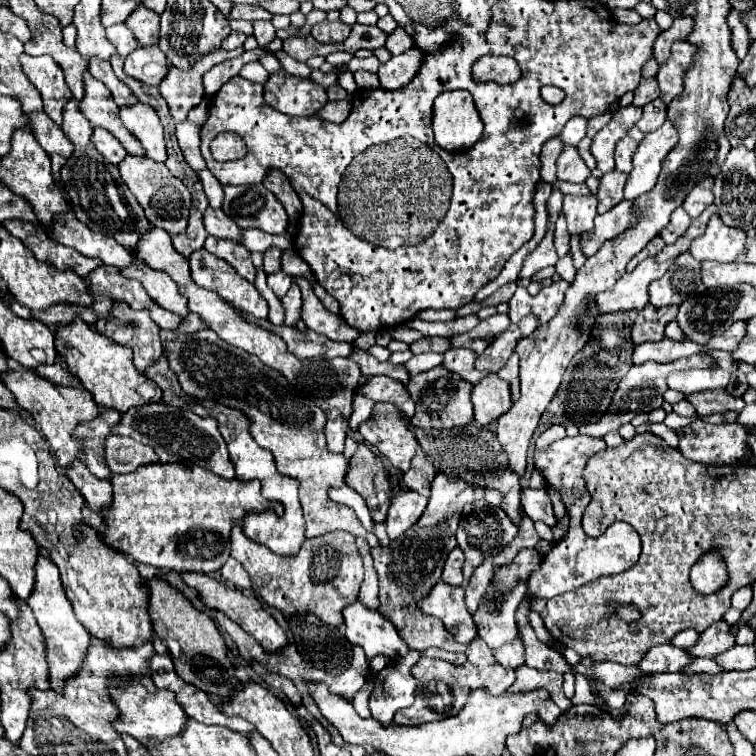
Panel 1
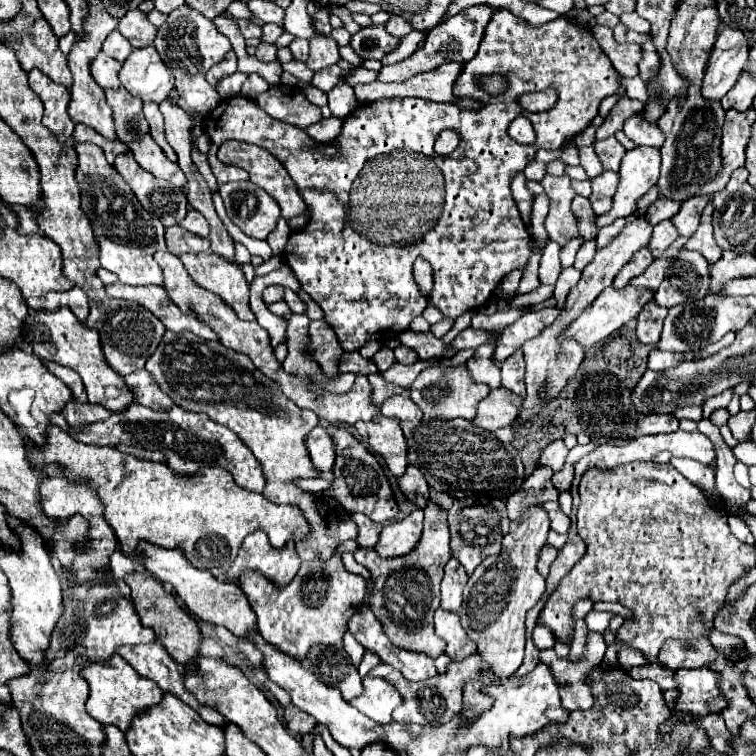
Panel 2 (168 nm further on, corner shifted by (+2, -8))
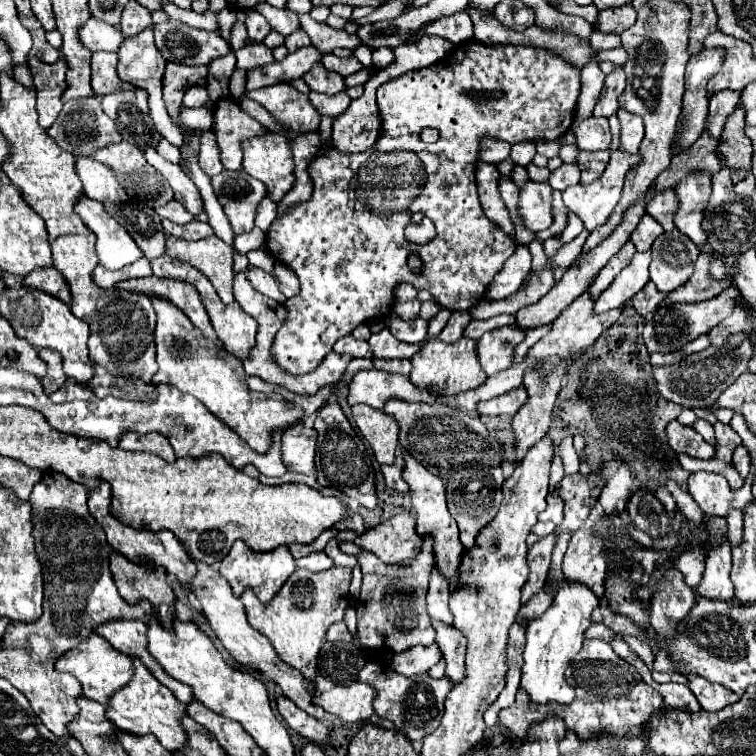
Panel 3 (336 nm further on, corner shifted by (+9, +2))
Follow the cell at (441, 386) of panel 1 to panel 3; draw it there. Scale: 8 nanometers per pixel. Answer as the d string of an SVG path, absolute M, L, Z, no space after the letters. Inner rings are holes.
M462 338L456 344L444 344L440 340L426 342L422 350L412 356L412 372L410 372L412 384L416 388L430 390L436 396L456 396L470 388L478 388L486 380L486 374L478 364L474 344L476 342L470 338Z

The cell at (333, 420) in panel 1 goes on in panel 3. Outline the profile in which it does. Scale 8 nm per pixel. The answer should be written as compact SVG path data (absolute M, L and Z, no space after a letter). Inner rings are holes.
M292 424L282 432L282 458L284 464L302 474L310 474L314 470L318 432L314 428L306 428L304 424Z

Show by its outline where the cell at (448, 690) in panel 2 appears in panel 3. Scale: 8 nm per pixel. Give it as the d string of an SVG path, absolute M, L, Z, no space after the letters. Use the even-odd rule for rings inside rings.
M376 660L366 662L366 666L360 670L358 678L376 688L376 692L378 692L378 696L374 700L376 714L382 716L384 720L390 720L410 740L422 740L424 736L428 736L430 732L434 732L438 728L446 694L454 686L454 682L448 676L432 678L430 674L418 674L418 676L408 678L408 676L394 672L388 664L376 662Z

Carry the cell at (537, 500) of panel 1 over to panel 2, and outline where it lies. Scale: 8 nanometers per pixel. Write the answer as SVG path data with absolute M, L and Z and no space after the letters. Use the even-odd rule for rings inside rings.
M545 502L543 508L545 508L547 514L549 514L551 530L555 530L555 532L559 532L559 534L567 534L571 522L569 522L569 516L565 516L565 514L561 512L559 504L557 504L557 502Z

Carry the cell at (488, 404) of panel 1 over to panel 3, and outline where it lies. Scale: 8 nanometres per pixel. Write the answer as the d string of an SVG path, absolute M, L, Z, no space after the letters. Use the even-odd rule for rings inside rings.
M514 388L502 396L492 398L492 400L478 402L476 410L486 416L514 416L524 402L526 402L526 390Z

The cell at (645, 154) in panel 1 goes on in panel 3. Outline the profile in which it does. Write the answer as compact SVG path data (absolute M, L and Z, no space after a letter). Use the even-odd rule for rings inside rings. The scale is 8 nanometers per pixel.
M614 150L612 152L612 158L610 158L610 162L608 162L608 166L606 166L606 172L602 174L602 178L598 178L598 180L594 180L594 184L576 184L576 186L570 186L562 196L564 196L564 204L568 206L568 210L572 210L582 222L584 222L584 228L588 230L588 232L592 232L596 226L600 226L600 224L604 224L606 220L608 220L608 216L610 216L610 212L614 210L614 204L618 202L618 196L620 196L620 192L622 192L622 184L624 184L624 178L626 178L626 174L634 168L634 166L638 166L642 162L642 156L640 156L640 152L636 152L636 154L628 154L628 152L618 152L618 150Z

